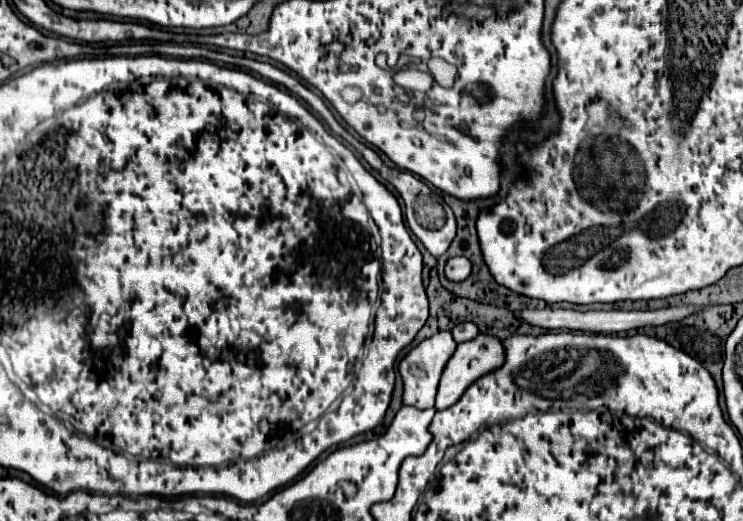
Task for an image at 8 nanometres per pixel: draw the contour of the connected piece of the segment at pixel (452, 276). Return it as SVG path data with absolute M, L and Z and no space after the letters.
M451 257L445 263L445 277L449 281L463 281L471 273L471 263L465 257Z

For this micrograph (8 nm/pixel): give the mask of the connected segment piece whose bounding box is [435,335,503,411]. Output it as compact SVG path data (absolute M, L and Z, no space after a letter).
M477 335L475 339L457 345L455 353L451 355L451 359L447 361L447 365L445 365L445 369L443 369L441 383L439 383L437 397L435 397L435 409L441 411L441 409L447 409L447 407L451 407L453 403L457 403L459 397L463 395L463 391L465 391L473 381L477 381L481 375L493 371L493 367L499 367L501 361L503 361L503 351L501 351L501 341L499 341L497 337Z

